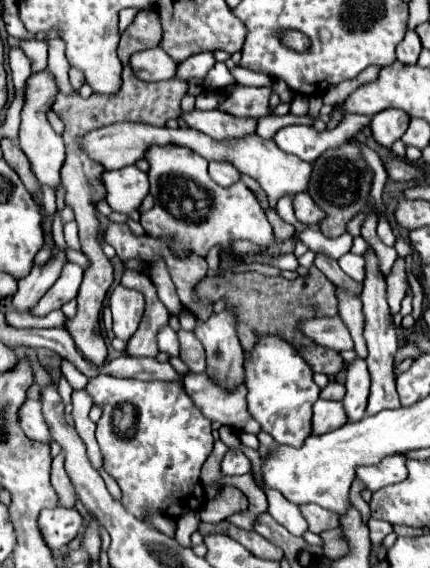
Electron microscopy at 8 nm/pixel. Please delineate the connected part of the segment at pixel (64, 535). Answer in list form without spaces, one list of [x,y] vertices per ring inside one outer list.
[[[46,508],[38,520],[42,538],[50,550],[60,550],[82,530],[82,516],[74,508]]]

